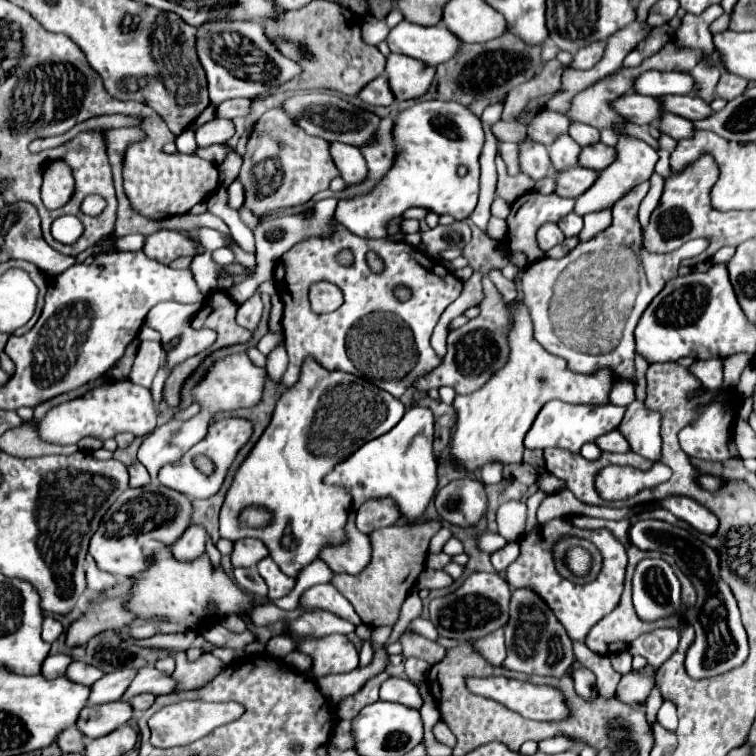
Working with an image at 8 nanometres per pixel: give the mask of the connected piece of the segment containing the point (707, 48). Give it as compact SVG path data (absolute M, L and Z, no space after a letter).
M710 5L700 15L686 13L682 17L682 25L676 31L676 45L680 49L696 49L702 53L702 57L710 57L714 45L712 45L712 35L708 31L708 25L714 19L718 19L722 13L724 9L720 5Z

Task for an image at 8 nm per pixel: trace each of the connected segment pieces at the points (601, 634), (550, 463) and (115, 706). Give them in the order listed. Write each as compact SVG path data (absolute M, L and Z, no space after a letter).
M626 579L626 589L622 593L622 599L618 603L618 607L614 609L614 613L606 615L606 619L598 621L588 639L586 645L588 649L592 649L594 653L600 655L610 655L610 653L618 653L624 651L628 647L628 643L632 643L638 635L652 631L656 627L664 627L664 625L674 625L674 628L682 629L683 622L679 614L674 614L672 617L666 617L662 621L640 621L634 605L632 605L632 585Z
M544 449L544 465L548 473L556 475L558 479L564 479L568 489L576 495L576 499L584 499L588 505L610 505L604 501L596 489L594 489L594 475L598 469L606 465L632 465L642 471L650 469L654 461L650 461L636 453L628 455L614 455L614 453L602 453L598 461L586 461L582 455L564 453L564 449Z
M124 701L90 705L90 707L82 709L82 713L76 721L76 727L84 737L96 739L96 737L102 737L102 735L114 731L116 727L124 725L132 717L132 713L134 711L132 711L130 703L124 703Z

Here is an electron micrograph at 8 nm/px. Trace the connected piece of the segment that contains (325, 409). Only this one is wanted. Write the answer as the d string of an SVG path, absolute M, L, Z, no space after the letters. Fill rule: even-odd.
M306 357L296 385L280 395L268 427L264 429L248 457L242 461L230 483L224 505L220 509L220 537L230 541L238 541L244 537L260 539L268 547L270 557L280 563L280 569L284 569L284 573L288 573L290 577L296 577L302 567L318 559L318 553L326 543L344 541L344 525L348 519L352 497L344 487L324 483L324 477L340 461L344 461L344 457L352 455L364 443L388 433L402 419L402 415L404 405L390 393L362 381L360 377L354 377L352 373L328 371L314 357ZM244 505L266 505L274 513L274 523L268 529L238 527L236 517Z

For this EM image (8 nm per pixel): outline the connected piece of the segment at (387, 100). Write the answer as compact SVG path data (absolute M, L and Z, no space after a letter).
M384 75L376 77L374 81L370 81L360 93L358 97L368 103L368 105L392 105L394 103L394 97L392 97L392 91L388 89L388 81Z

